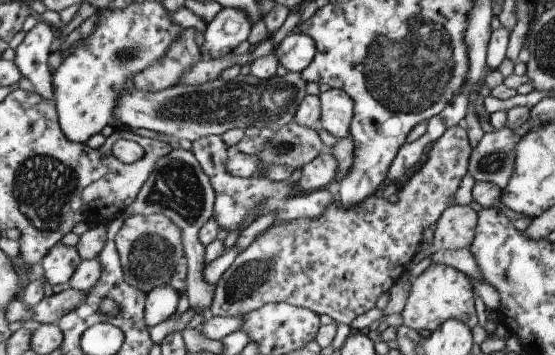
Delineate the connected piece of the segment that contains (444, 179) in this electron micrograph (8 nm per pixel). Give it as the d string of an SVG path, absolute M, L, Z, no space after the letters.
M465 125L451 126L434 141L420 169L405 179L396 193L398 200L395 203L374 194L346 208L331 200L320 216L271 224L233 258L231 265L214 285L212 300L208 305L211 315L237 318L268 303L287 302L295 307L307 308L318 316L325 313L336 324L349 326L357 315L374 307L381 293L389 291L414 261L422 241L421 233L439 219L446 207L453 205L453 193L457 191L461 177L467 173L471 149Z

